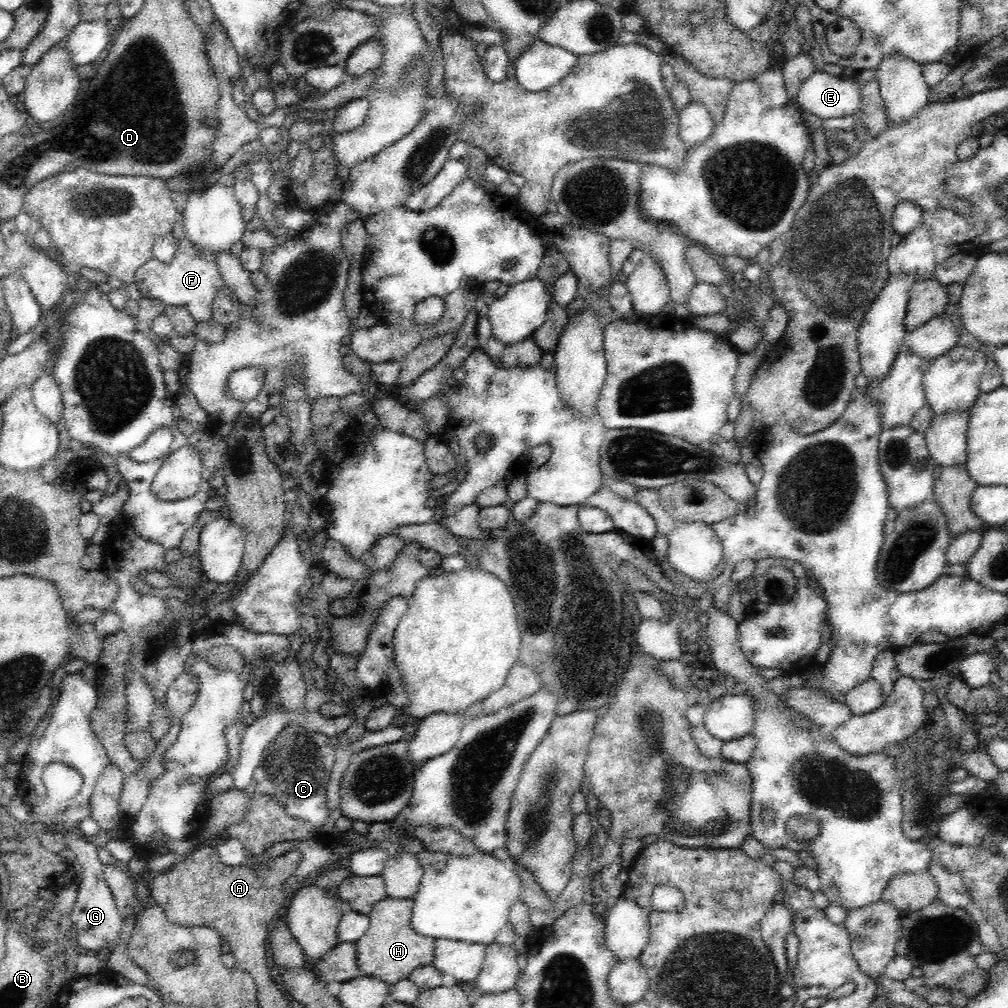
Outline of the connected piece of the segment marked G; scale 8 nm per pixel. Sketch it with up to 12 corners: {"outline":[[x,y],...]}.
{"outline":[[74,827],[65,846],[84,869],[69,917],[88,952],[119,944],[122,915],[98,849]]}

